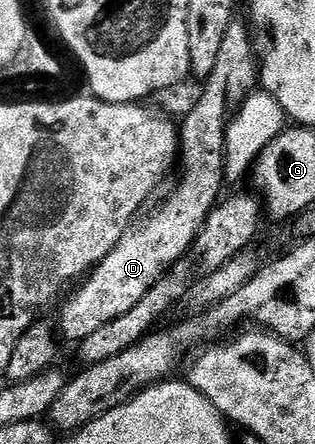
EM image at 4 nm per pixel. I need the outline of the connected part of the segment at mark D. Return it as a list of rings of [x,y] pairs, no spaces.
[[[234,20],[229,24],[229,32],[225,32],[225,41],[221,43],[221,52],[217,52],[217,65],[213,67],[213,72],[209,72],[209,76],[202,83],[203,95],[196,100],[195,107],[184,116],[183,122],[181,121],[177,166],[183,171],[179,174],[179,183],[176,184],[175,191],[147,219],[144,217],[142,220],[136,221],[130,230],[125,231],[121,240],[117,240],[113,252],[109,252],[109,256],[105,256],[105,260],[101,260],[98,266],[86,275],[85,281],[78,287],[80,290],[63,307],[61,307],[62,305],[58,307],[60,310],[57,334],[62,341],[64,338],[65,341],[72,342],[72,344],[83,342],[85,336],[93,336],[93,332],[98,332],[103,325],[109,324],[109,320],[117,320],[117,316],[125,316],[125,312],[132,310],[150,290],[154,290],[157,280],[191,251],[191,246],[195,243],[195,238],[199,235],[204,220],[220,201],[221,195],[224,193],[224,191],[222,192],[223,186],[225,187],[223,169],[227,163],[227,153],[225,152],[227,125],[235,117],[235,111],[243,105],[243,101],[256,89],[261,78],[260,67],[256,63],[255,66],[251,63],[252,31],[249,29],[248,23],[243,22]]]

